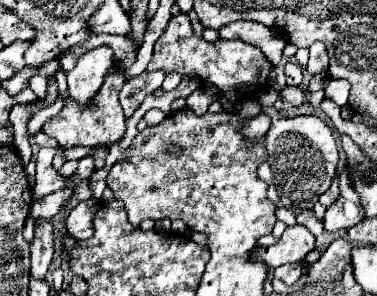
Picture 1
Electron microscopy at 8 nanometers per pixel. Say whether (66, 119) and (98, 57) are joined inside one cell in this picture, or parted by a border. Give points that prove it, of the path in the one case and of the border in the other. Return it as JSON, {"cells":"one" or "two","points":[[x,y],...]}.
{"cells":"two","points":[[65,81],[68,86],[69,96],[76,103],[88,104],[91,101],[91,99],[97,94],[97,92],[100,92],[105,77],[110,73]]}

